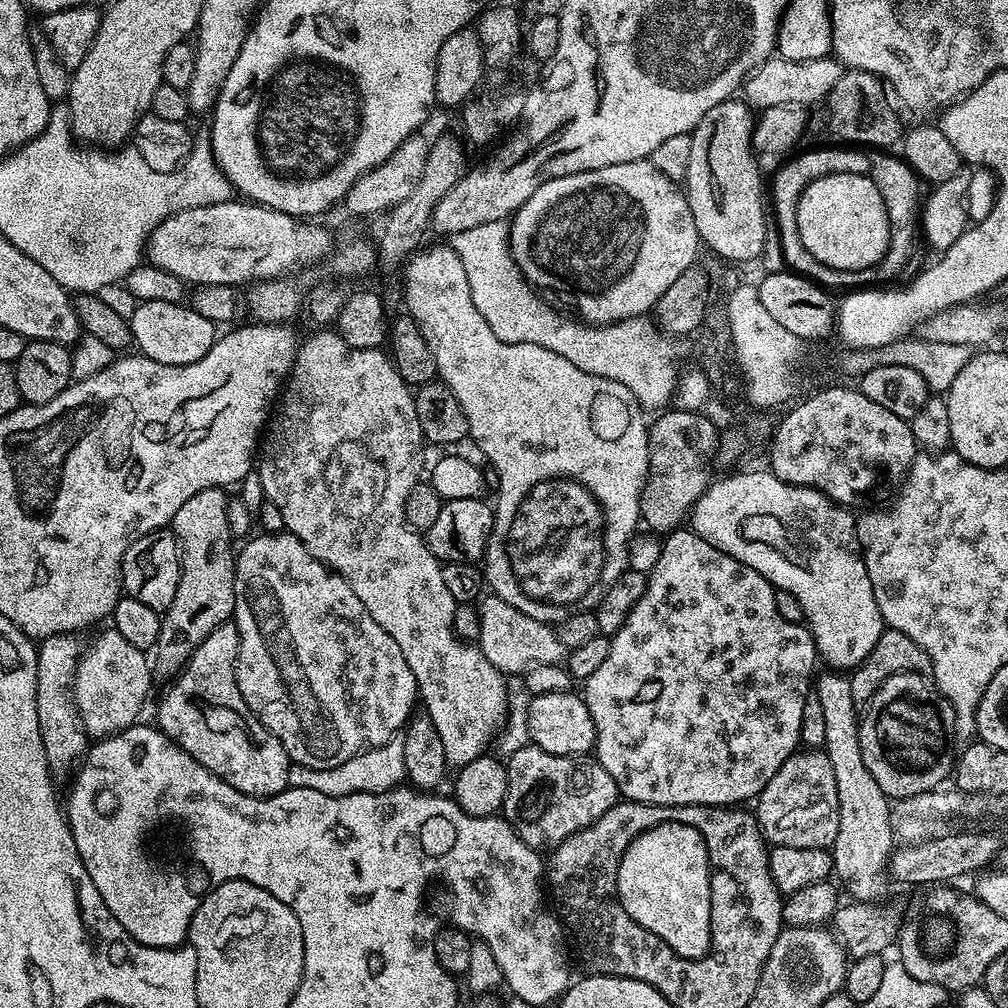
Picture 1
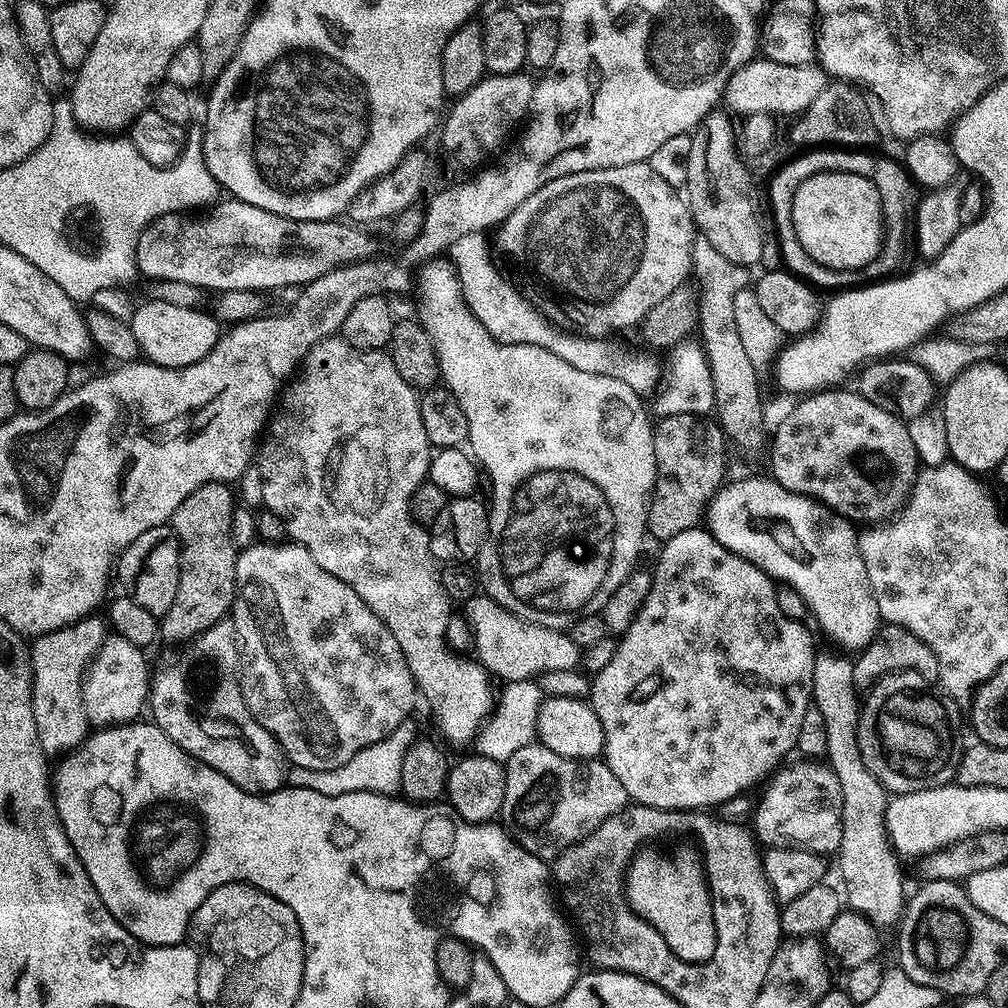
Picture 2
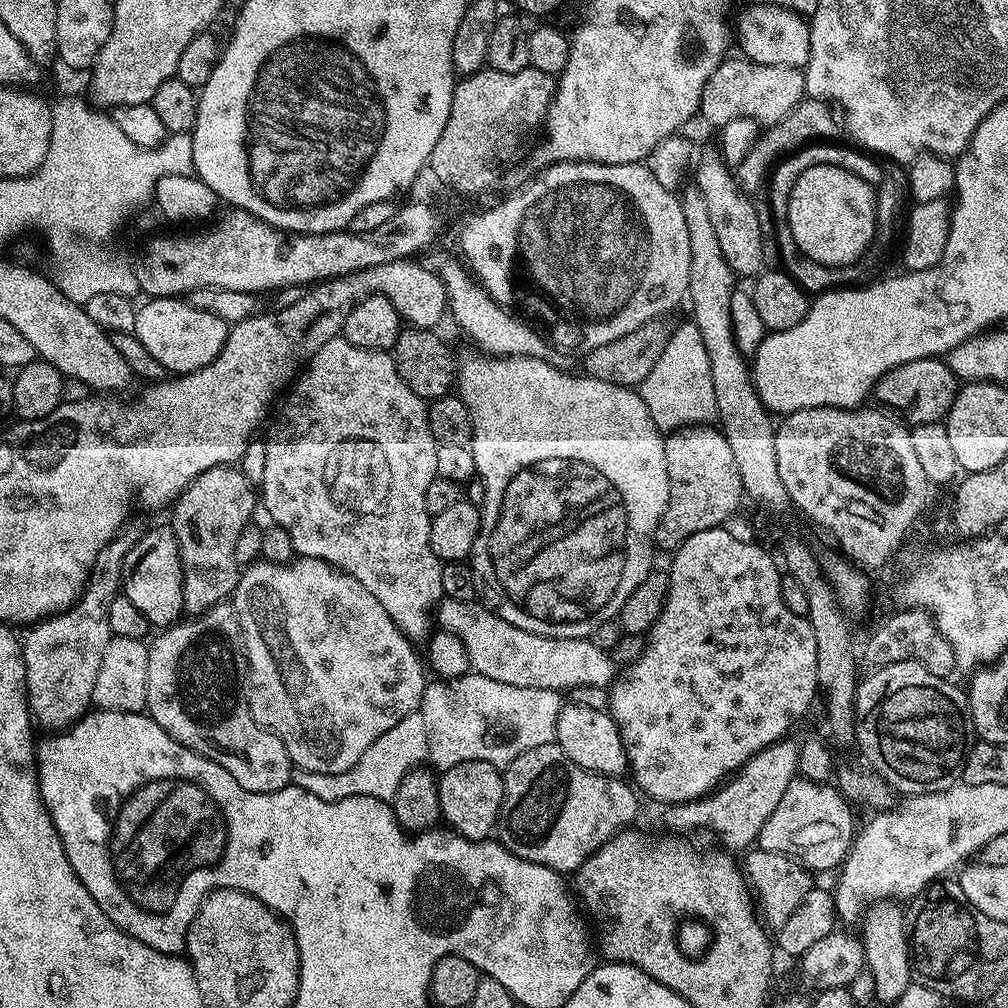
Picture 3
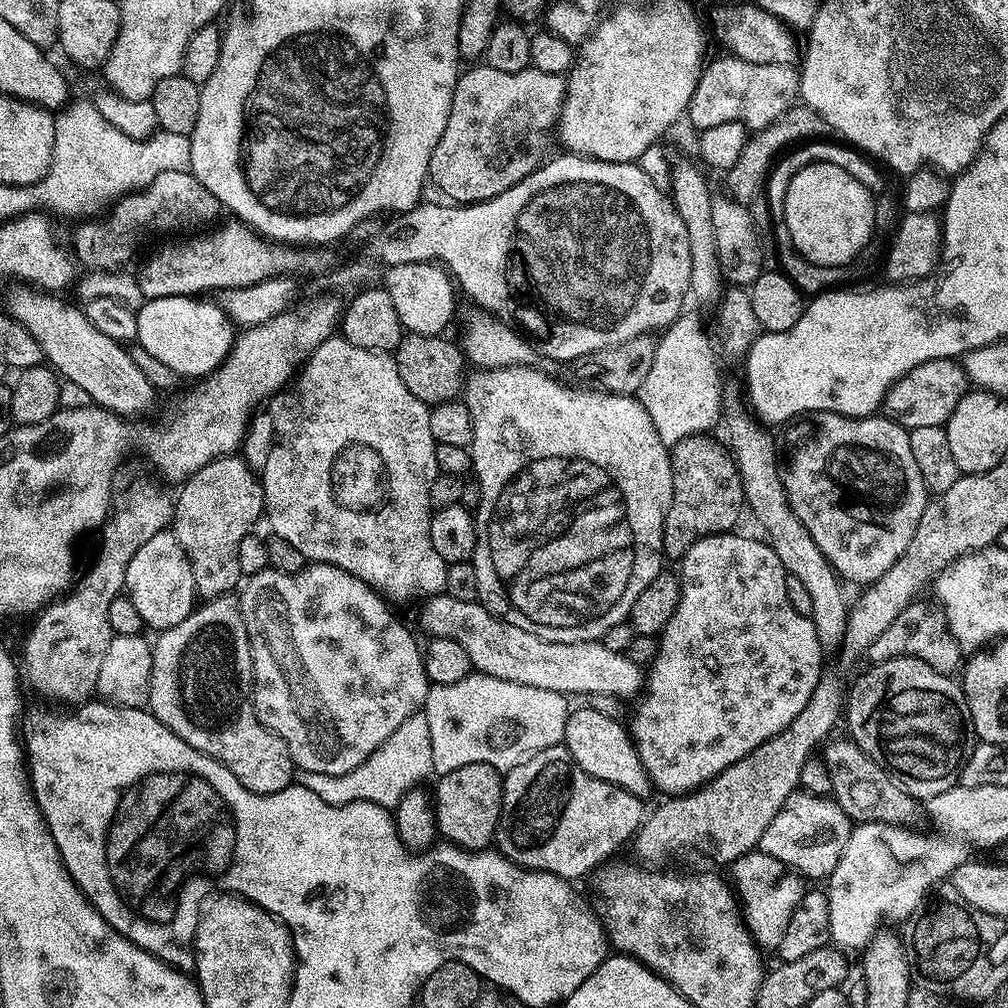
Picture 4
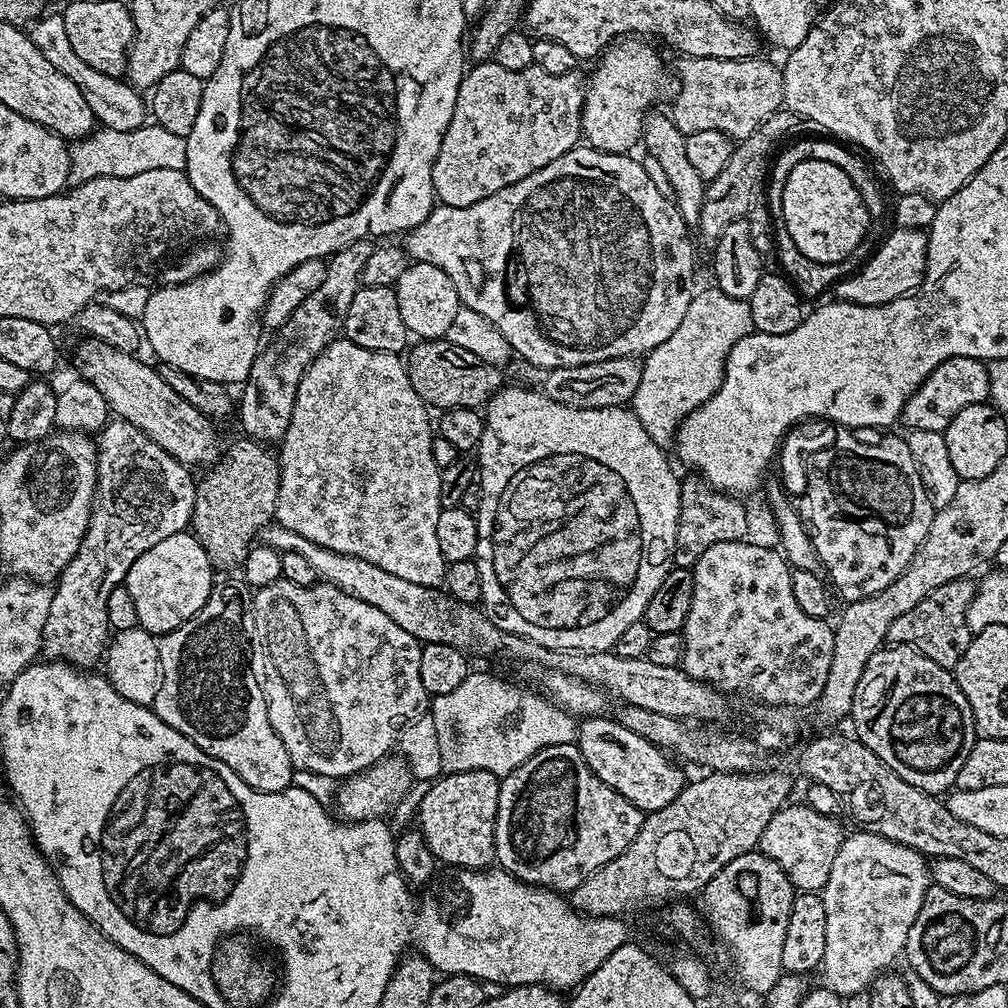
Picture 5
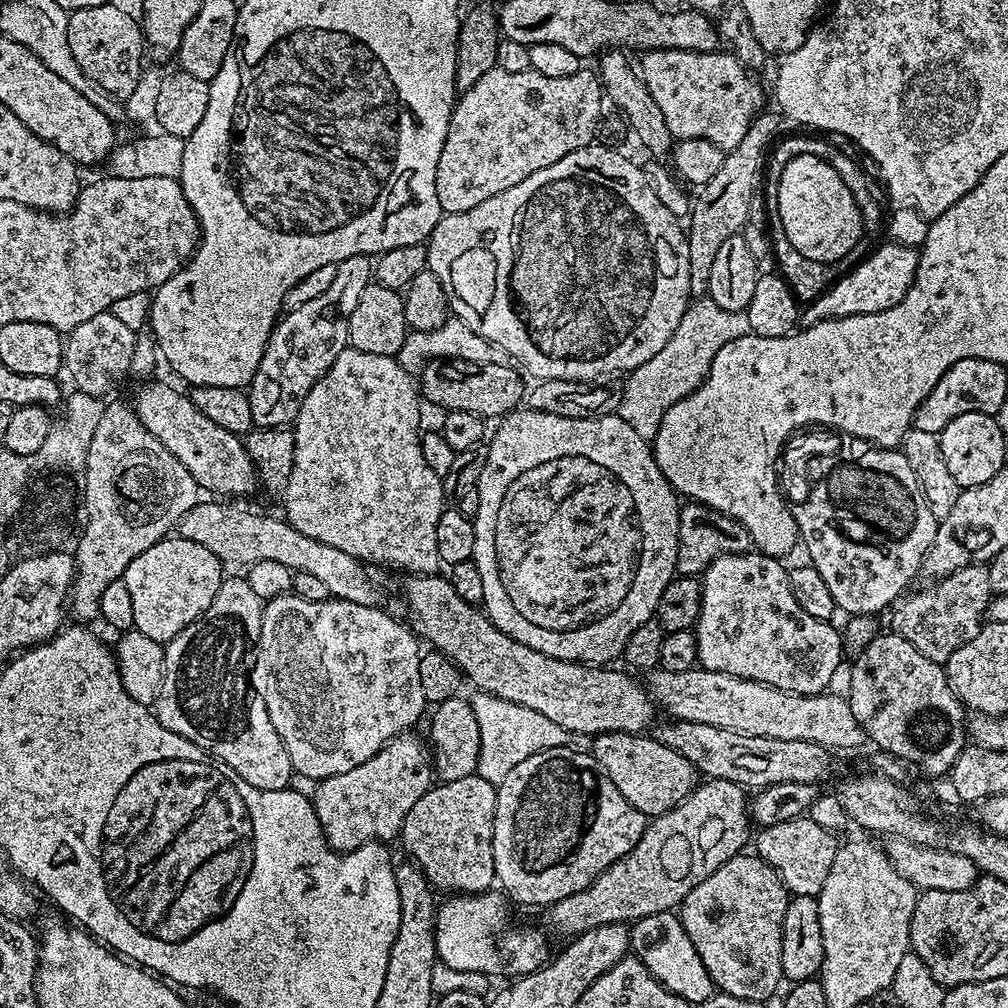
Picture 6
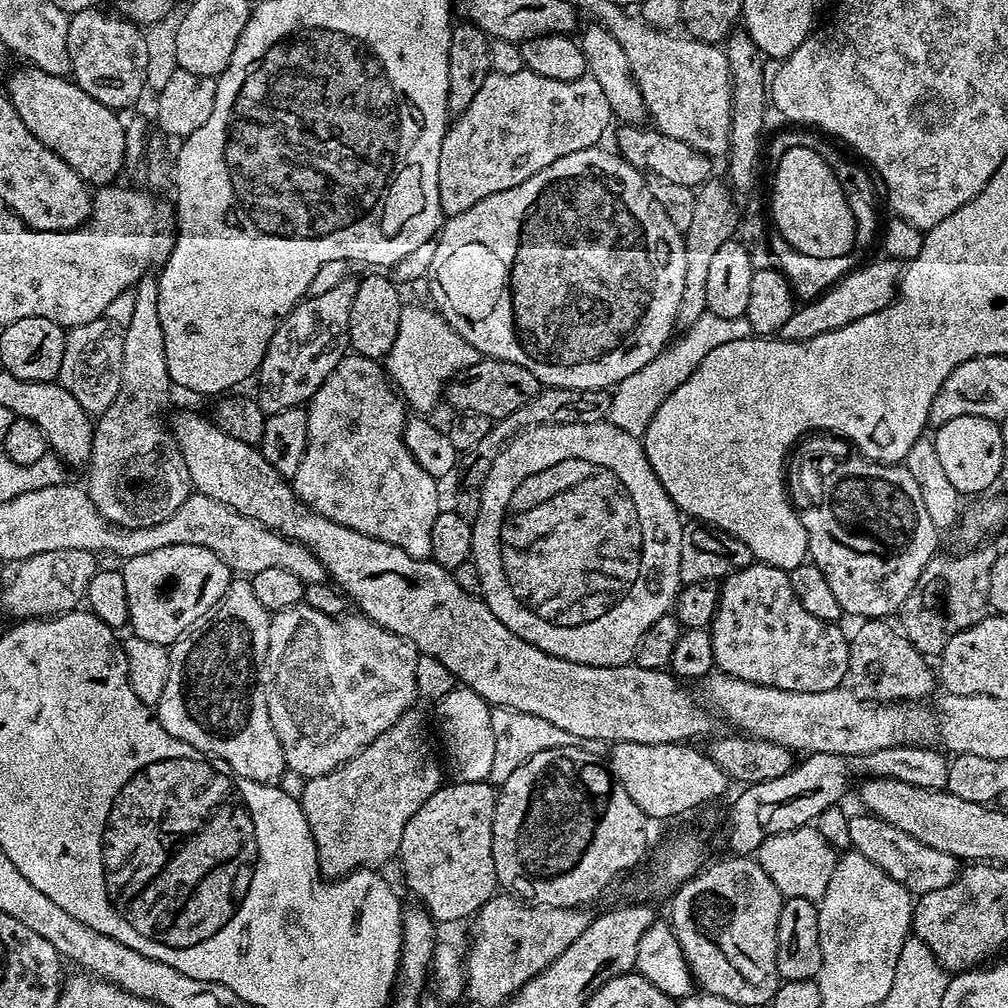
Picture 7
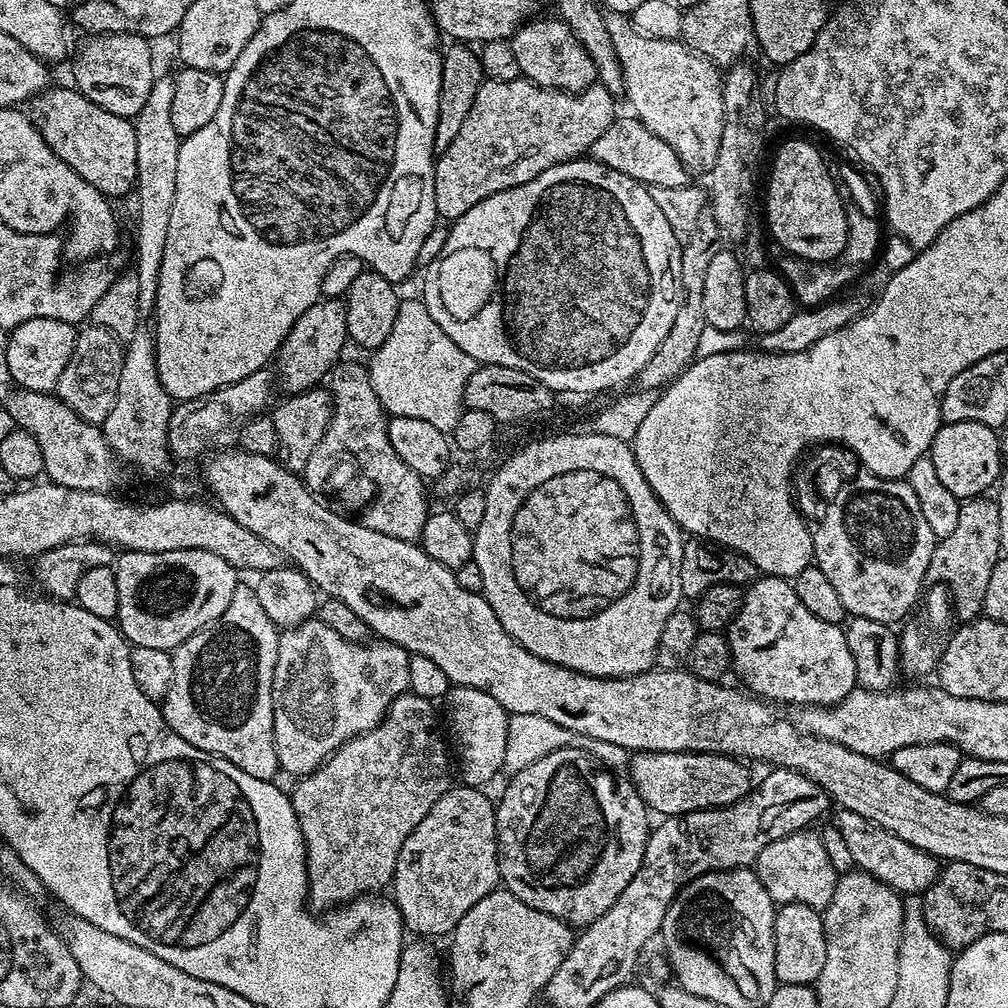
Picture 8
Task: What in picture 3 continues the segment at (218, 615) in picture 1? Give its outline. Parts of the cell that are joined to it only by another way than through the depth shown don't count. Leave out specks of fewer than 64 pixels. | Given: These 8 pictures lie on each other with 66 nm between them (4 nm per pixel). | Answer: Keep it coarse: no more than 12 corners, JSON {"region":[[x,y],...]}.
{"region":[[239,467],[198,474],[171,505],[184,612],[227,601],[258,492]]}

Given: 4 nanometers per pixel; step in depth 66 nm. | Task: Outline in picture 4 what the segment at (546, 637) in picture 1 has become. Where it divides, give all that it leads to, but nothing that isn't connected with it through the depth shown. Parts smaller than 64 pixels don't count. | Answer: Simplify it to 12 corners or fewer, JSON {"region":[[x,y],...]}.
{"region":[[446,594],[420,608],[473,669],[569,697],[636,696],[645,669],[599,640],[550,642]]}

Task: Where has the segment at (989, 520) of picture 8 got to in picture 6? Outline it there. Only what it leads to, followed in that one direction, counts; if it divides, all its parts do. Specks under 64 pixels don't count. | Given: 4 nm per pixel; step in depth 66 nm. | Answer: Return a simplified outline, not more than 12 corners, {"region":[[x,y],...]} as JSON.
{"region":[[971,564],[905,595],[891,631],[947,665],[994,593]]}

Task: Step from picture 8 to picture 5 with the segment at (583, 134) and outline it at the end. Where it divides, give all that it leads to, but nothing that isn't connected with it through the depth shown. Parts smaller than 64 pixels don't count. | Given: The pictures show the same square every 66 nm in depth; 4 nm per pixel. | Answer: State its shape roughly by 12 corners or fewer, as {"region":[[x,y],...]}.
{"region":[[476,62],[484,180],[517,184],[581,141],[586,76]]}

